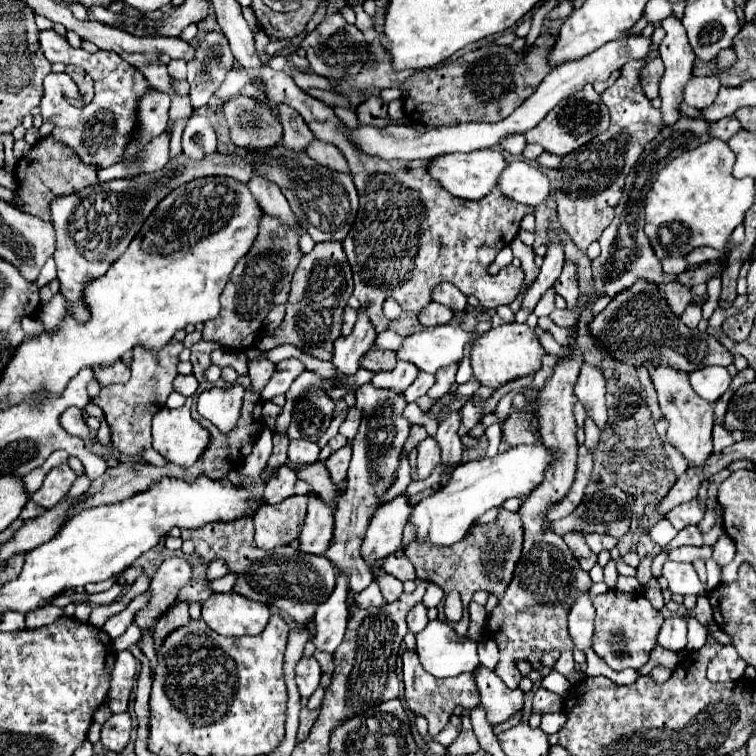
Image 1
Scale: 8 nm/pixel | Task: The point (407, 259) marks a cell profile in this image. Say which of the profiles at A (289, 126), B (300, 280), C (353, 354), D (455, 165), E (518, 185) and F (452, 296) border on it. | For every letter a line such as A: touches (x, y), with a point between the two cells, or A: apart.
A: touches (301, 117)
B: touches (348, 265)
C: touches (370, 318)
D: touches (449, 191)
E: touches (514, 199)
F: touches (449, 283)

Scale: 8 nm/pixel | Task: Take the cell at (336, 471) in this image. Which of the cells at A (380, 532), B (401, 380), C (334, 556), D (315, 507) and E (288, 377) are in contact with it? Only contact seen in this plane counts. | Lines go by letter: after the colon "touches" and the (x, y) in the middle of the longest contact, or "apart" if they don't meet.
A: apart
B: apart
C: touches (349, 461)
D: apart
E: apart

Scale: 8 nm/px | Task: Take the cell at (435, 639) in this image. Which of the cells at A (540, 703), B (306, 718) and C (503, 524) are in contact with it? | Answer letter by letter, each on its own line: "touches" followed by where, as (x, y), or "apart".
A: apart
B: apart
C: touches (455, 630)

